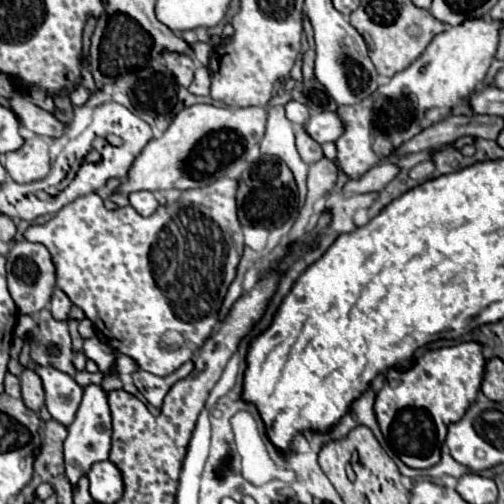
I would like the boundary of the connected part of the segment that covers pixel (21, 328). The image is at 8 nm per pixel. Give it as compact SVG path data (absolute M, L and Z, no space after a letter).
M20 314L18 316L18 324L16 324L16 336L20 336L20 338L24 338L24 334L26 332L30 332L30 330L34 330L36 328L36 320L32 318L32 316L28 316L28 314Z

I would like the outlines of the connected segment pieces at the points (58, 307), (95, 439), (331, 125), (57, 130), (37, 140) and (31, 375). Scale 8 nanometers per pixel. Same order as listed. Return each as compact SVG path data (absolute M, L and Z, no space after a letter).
M56 288L54 294L52 294L52 302L50 302L50 314L52 314L52 318L54 320L66 320L68 314L70 314L70 308L72 308L70 298L60 288Z
M90 384L84 390L82 404L76 412L74 422L68 426L68 436L64 440L64 468L66 468L66 478L72 486L76 486L78 480L88 474L94 462L106 460L110 456L110 434L112 434L112 420L106 392L100 386Z
M320 112L314 114L304 128L320 144L336 142L338 134L342 134L342 118L338 118L336 112Z
M20 94L10 96L10 106L20 116L22 124L26 128L30 128L30 130L36 130L36 134L60 138L66 132L66 124L64 122L60 122L54 114L38 108L36 104L30 104L26 98L20 98Z
M42 136L28 138L22 148L6 154L4 168L12 180L20 184L44 178L50 172L50 152L46 140Z
M26 368L22 374L20 374L20 384L22 384L22 398L24 398L24 404L34 410L34 412L40 412L40 408L44 406L44 390L42 390L42 382L40 382L40 376Z

